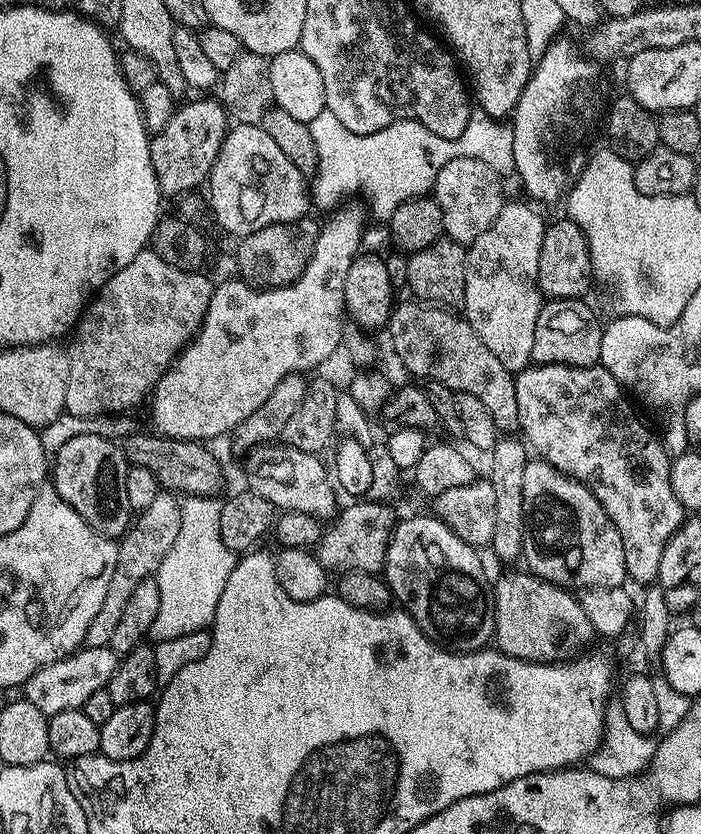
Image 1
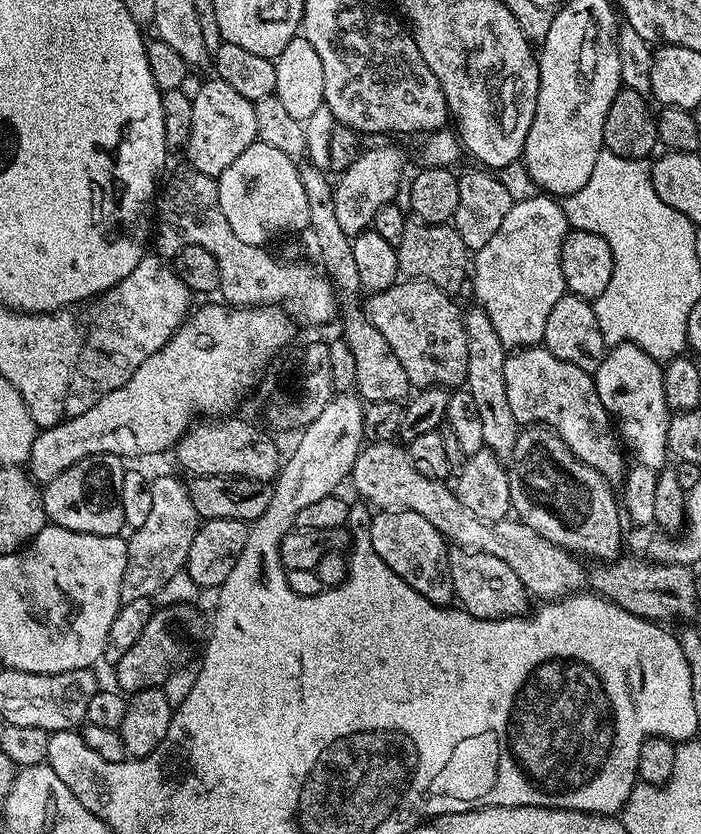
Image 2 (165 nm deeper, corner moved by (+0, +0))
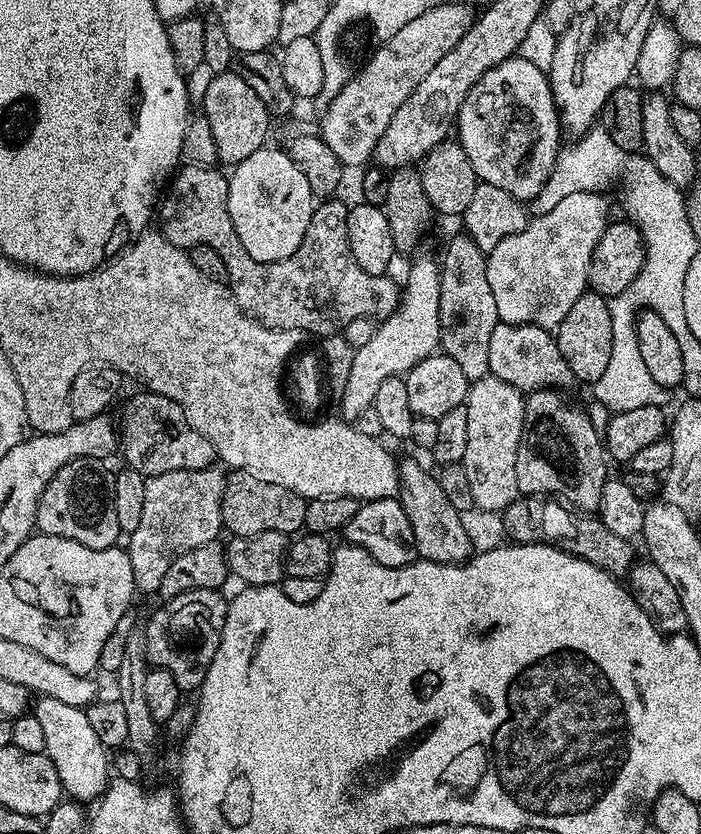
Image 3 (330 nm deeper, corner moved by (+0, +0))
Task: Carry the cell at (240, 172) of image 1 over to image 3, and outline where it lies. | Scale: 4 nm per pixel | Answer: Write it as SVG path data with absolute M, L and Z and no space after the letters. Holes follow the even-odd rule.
M262 147L235 165L228 176L230 222L234 222L238 239L254 262L278 262L290 258L290 254L302 246L302 238L306 238L313 207L310 182L306 182L306 174L298 170L287 151Z

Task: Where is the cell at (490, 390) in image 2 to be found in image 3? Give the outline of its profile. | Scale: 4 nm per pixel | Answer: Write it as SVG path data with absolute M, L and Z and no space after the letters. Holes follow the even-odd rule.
M459 235L445 246L440 264L440 348L462 366L462 374L471 382L489 375L490 334L500 319L486 278L488 257L469 236Z

